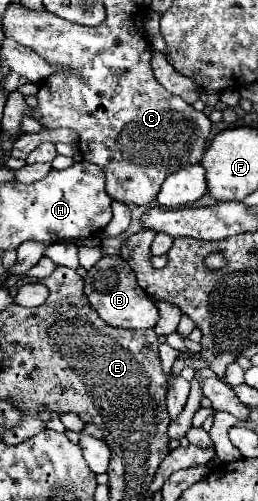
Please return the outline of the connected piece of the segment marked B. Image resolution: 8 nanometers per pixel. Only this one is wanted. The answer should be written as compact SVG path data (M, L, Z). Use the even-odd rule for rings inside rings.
M104 256L86 278L84 294L88 296L94 310L100 314L104 322L116 328L154 328L158 322L158 308L148 298L148 294L138 286L136 276L130 266L126 266L126 260L120 256Z

